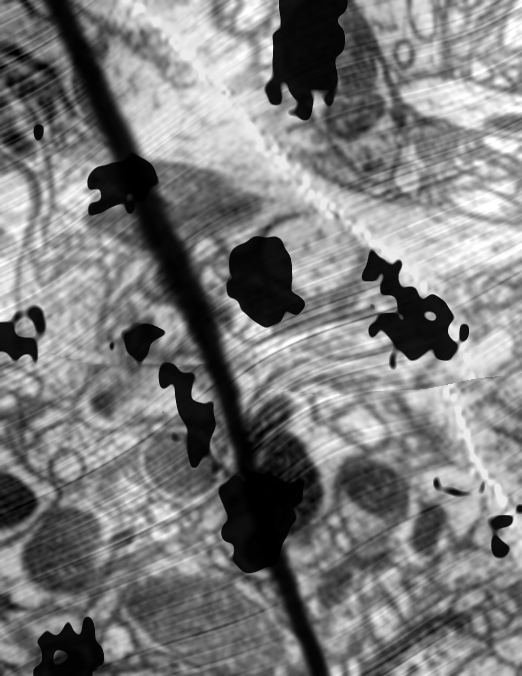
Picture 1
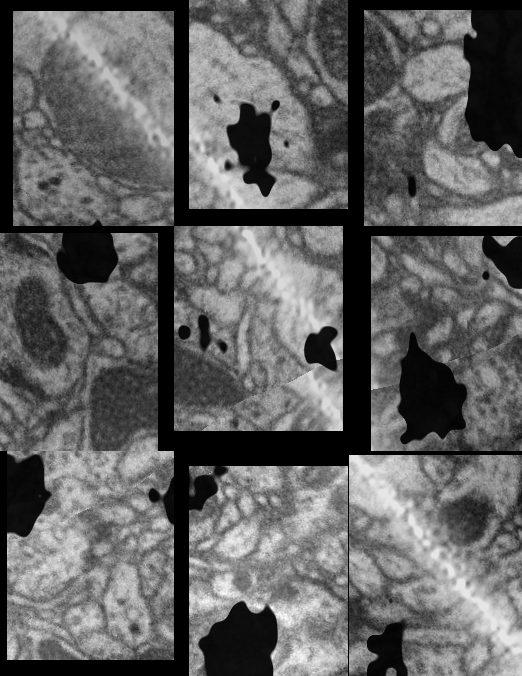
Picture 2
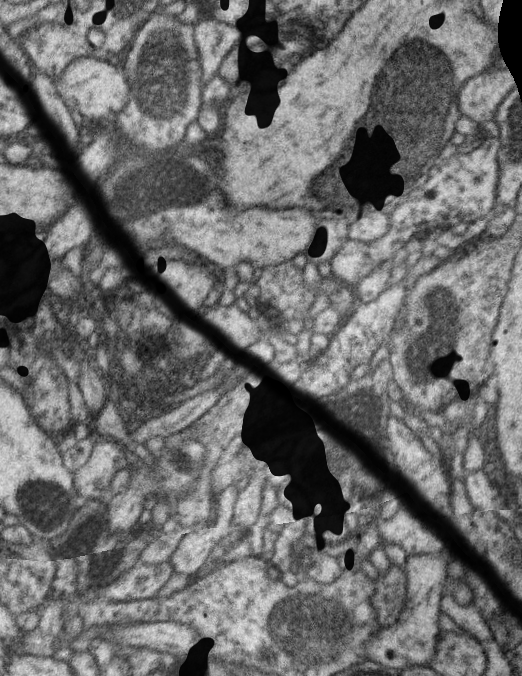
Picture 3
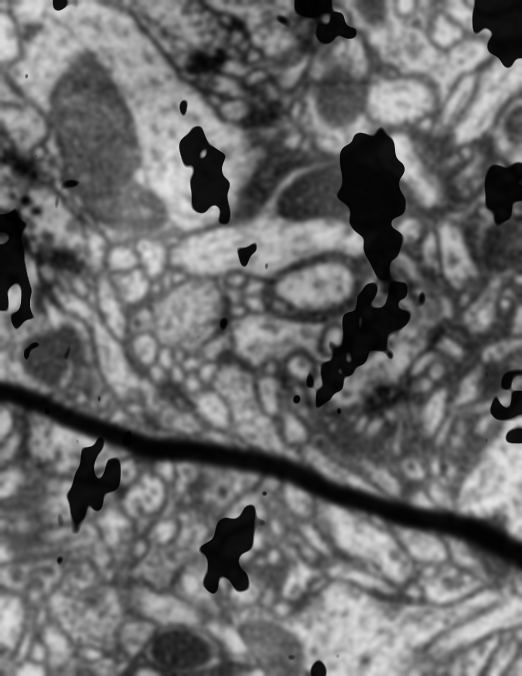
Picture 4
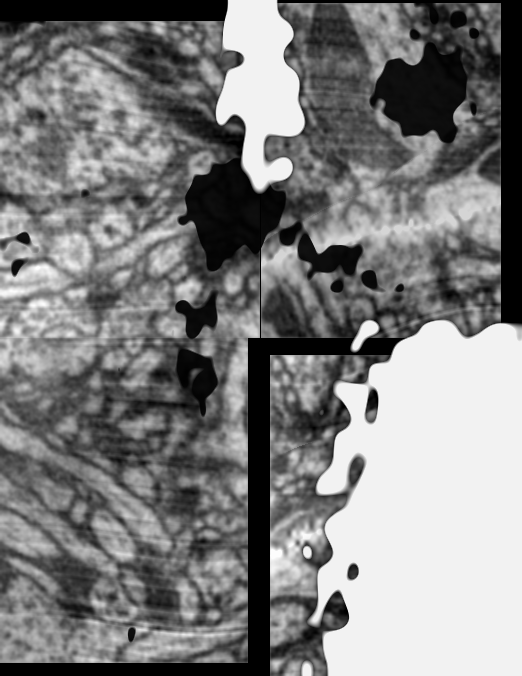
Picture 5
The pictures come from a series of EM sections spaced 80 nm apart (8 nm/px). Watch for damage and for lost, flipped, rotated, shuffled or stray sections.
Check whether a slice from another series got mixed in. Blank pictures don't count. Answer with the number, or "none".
none

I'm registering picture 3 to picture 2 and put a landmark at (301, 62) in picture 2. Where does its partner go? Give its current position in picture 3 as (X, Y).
(212, 98)

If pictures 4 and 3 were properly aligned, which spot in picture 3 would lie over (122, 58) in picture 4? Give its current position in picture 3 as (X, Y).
(383, 30)

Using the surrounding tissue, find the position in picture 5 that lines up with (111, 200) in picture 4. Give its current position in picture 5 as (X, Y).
(361, 141)

